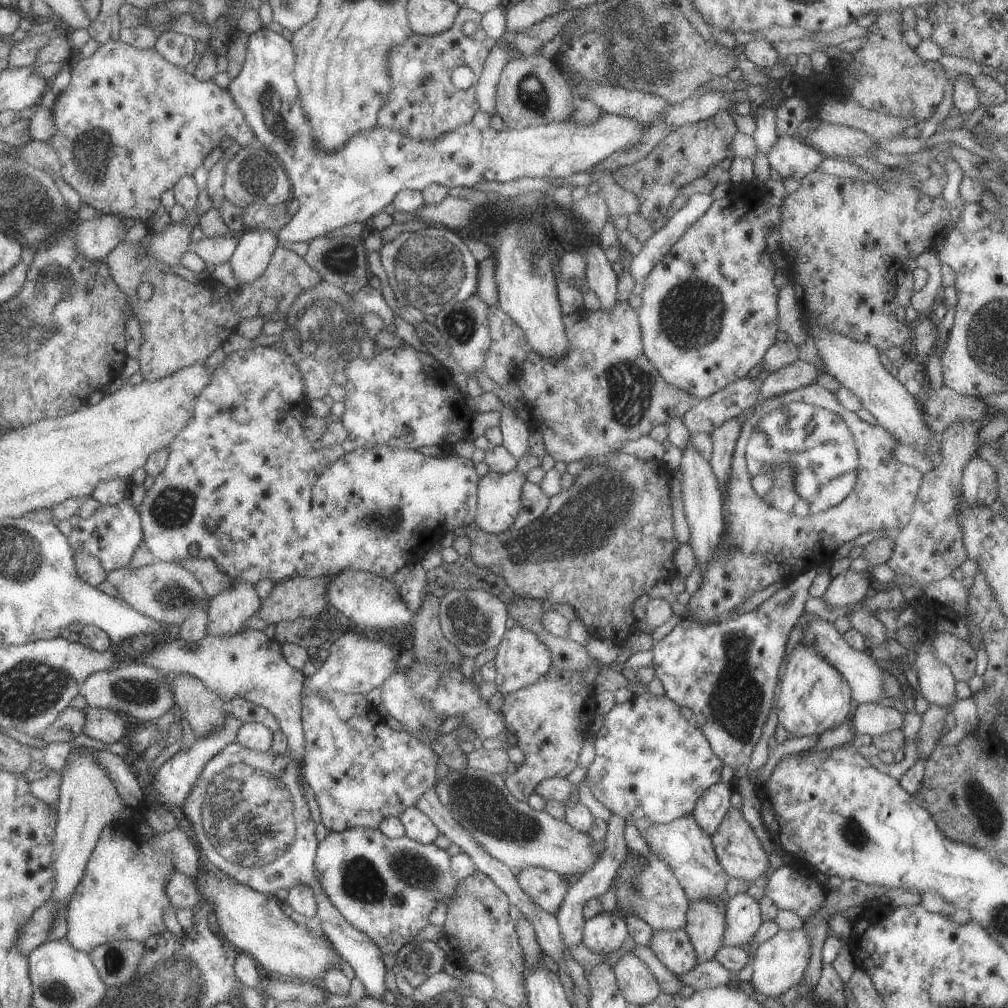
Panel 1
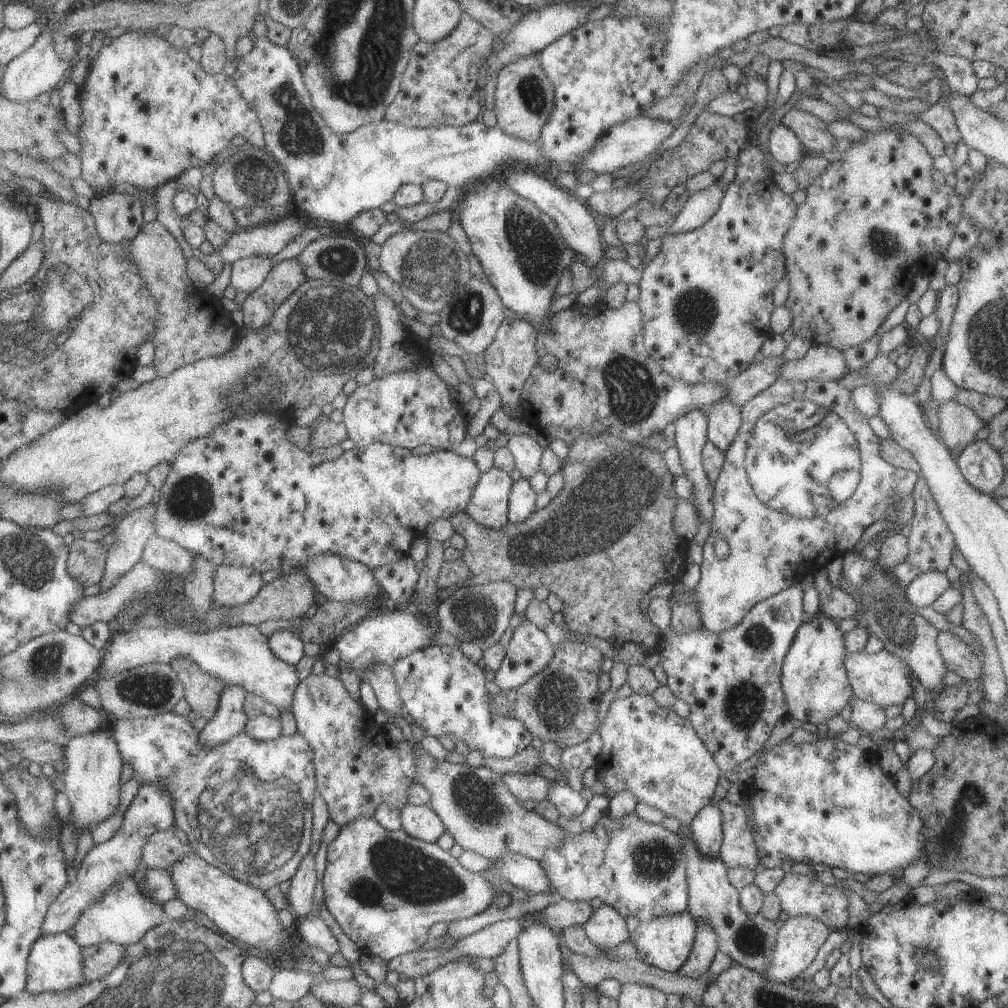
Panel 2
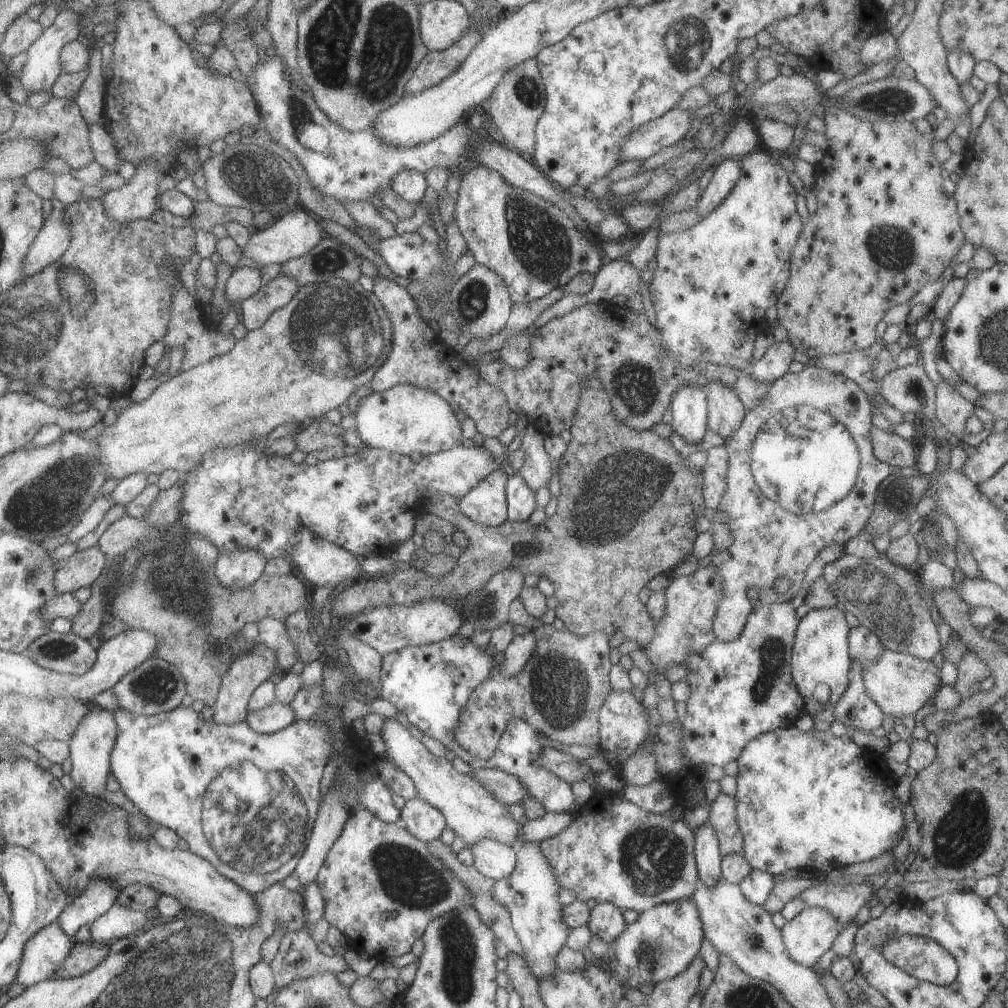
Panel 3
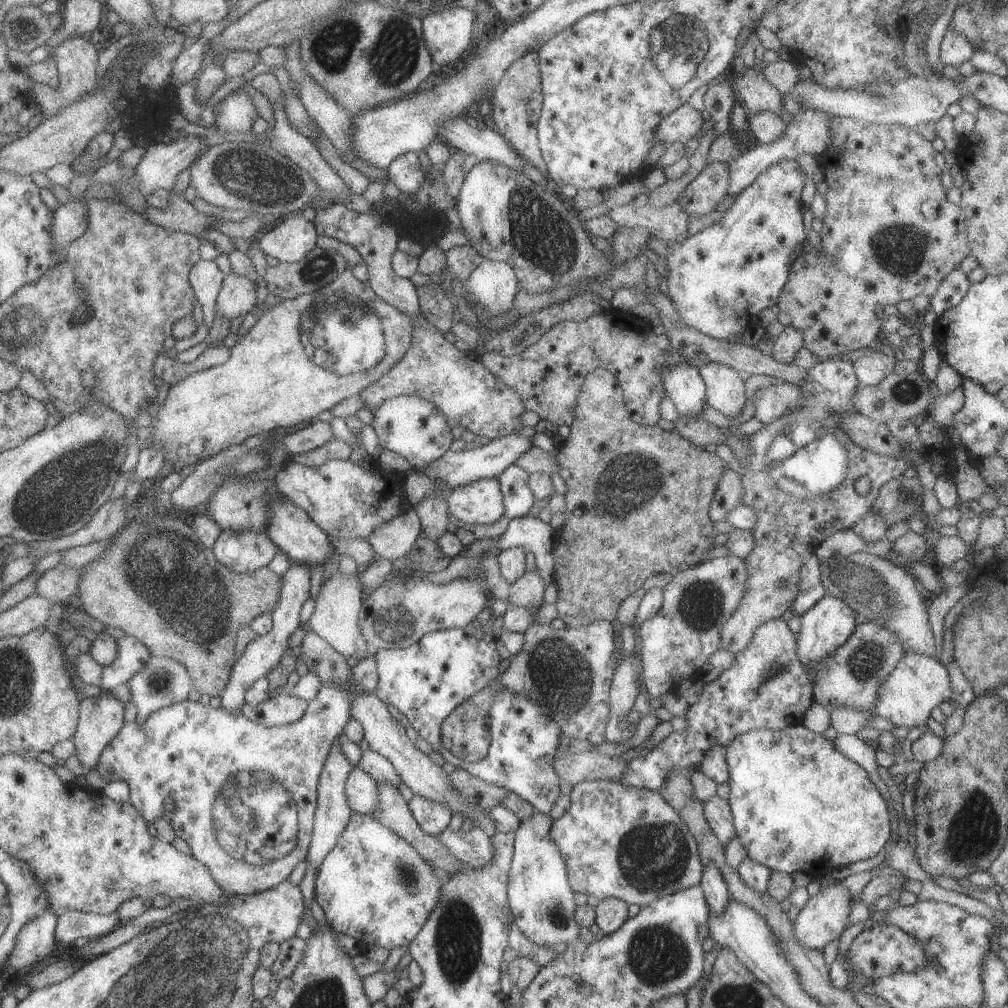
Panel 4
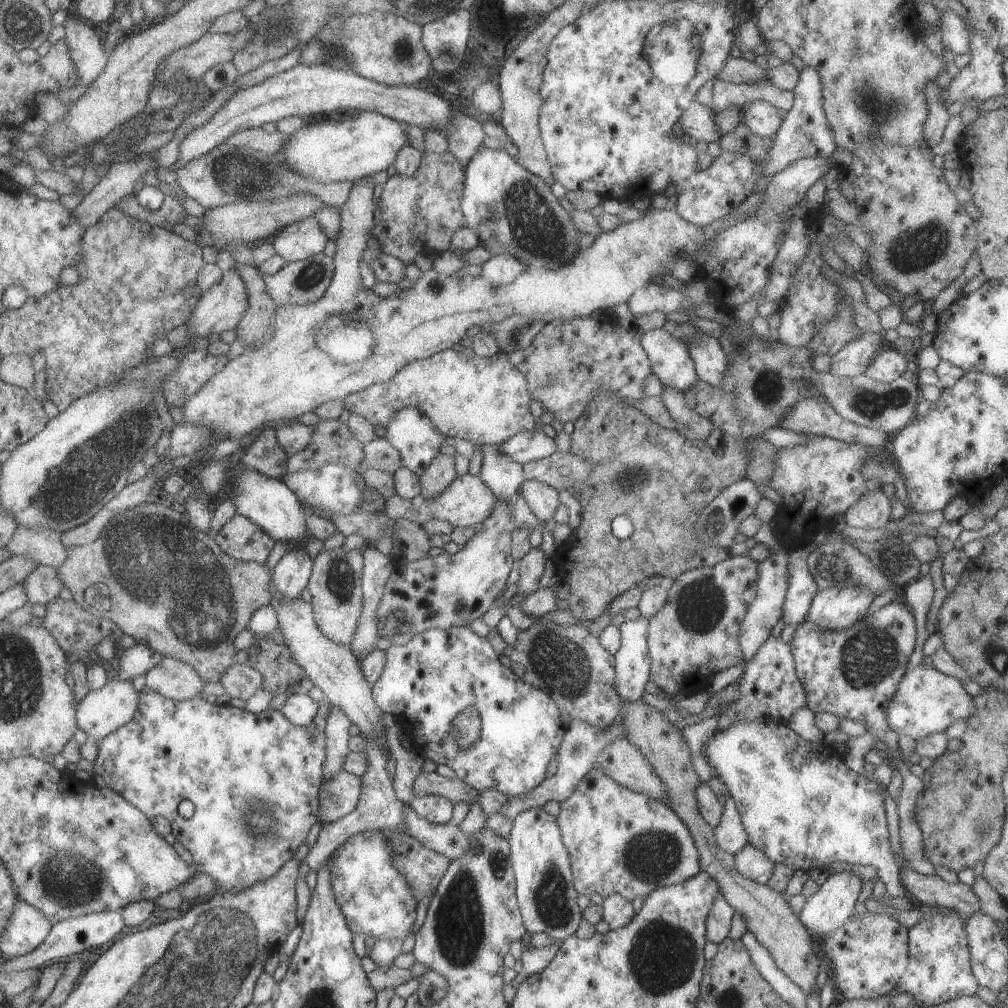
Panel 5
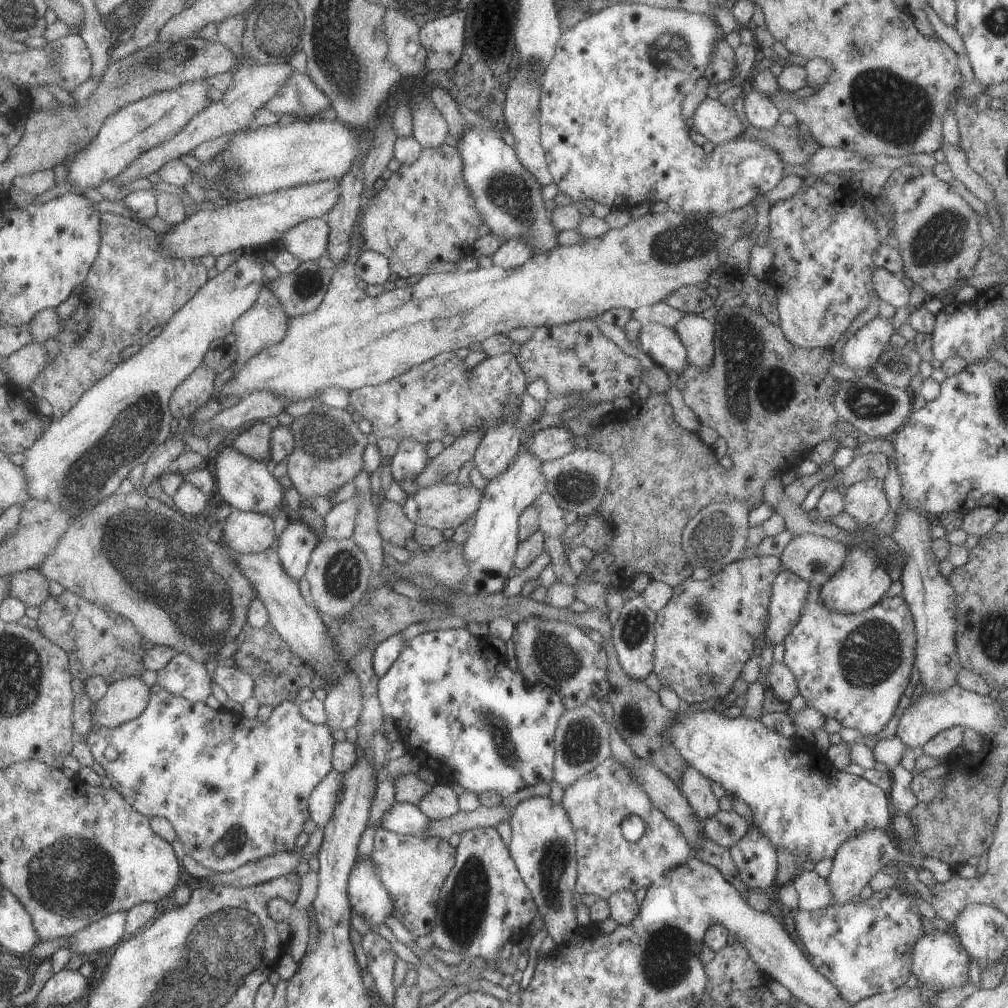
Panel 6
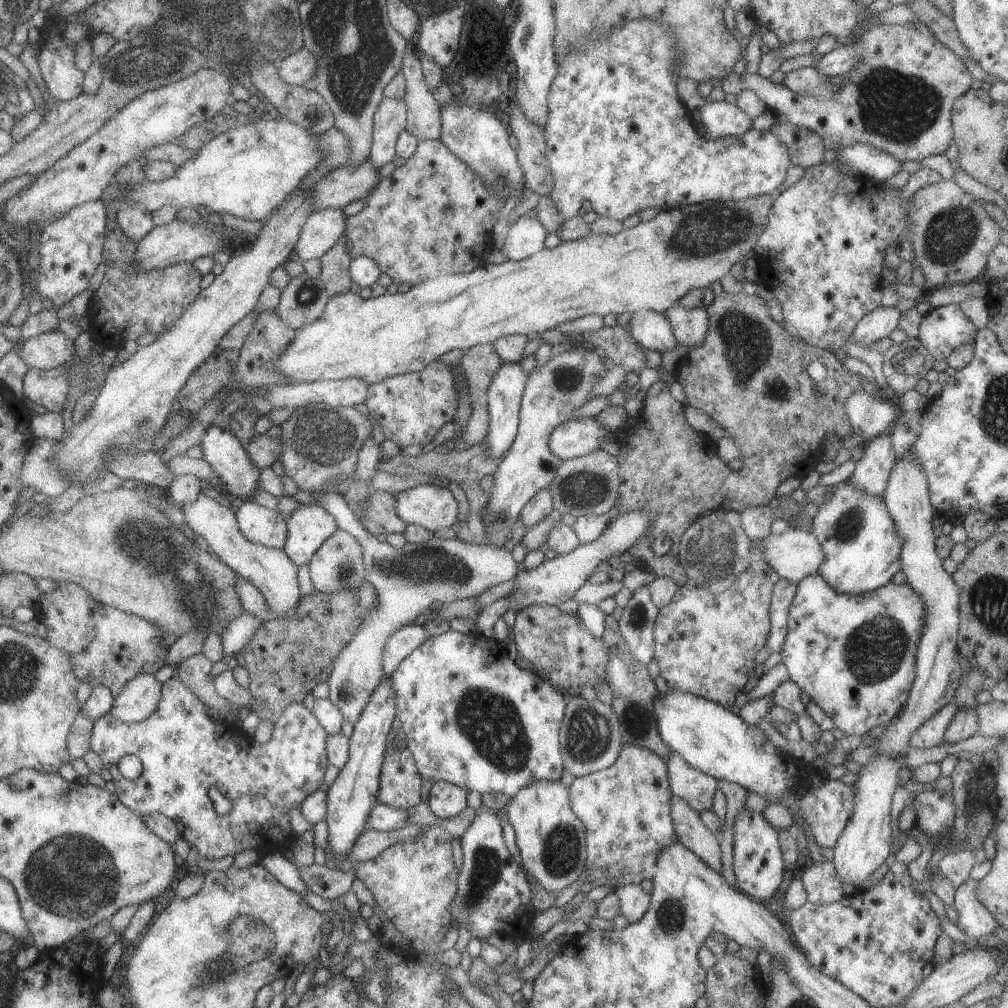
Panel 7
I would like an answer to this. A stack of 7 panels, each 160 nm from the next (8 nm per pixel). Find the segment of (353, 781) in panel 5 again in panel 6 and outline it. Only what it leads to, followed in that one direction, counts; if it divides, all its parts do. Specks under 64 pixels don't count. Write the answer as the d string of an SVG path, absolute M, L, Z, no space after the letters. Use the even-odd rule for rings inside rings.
M331 769L319 784L310 792L308 798L308 818L317 827L323 828L331 818L333 807L337 804L337 793L340 791L340 774Z

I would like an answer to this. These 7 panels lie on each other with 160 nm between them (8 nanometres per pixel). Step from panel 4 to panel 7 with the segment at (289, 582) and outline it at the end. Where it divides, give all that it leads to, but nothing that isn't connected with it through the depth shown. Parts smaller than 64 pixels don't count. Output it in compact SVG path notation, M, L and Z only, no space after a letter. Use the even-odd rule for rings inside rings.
M299 505L285 518L288 535L283 552L297 567L306 565L323 541L335 532L336 520L321 505Z

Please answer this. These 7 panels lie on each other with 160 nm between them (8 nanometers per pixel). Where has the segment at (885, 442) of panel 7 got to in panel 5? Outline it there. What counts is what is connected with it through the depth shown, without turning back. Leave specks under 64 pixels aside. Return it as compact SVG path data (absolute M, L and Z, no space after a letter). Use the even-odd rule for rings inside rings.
M880 488L865 492L844 513L846 525L861 529L883 528L890 520L890 502Z

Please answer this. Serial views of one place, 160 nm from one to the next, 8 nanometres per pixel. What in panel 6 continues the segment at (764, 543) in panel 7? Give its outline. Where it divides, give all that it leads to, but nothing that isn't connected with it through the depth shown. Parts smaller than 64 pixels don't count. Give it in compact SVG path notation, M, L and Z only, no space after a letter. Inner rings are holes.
M813 533L795 535L778 556L782 568L820 588L845 560L843 544Z

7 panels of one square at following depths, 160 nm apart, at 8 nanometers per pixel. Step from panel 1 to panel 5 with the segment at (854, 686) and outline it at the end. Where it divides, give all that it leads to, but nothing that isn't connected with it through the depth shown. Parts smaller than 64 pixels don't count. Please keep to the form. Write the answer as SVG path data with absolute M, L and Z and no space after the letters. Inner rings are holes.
M918 664L914 670L903 672L893 698L885 706L887 724L897 736L909 736L917 741L945 731L957 720L967 721L967 716L974 712L971 700L959 679L942 674L931 666Z

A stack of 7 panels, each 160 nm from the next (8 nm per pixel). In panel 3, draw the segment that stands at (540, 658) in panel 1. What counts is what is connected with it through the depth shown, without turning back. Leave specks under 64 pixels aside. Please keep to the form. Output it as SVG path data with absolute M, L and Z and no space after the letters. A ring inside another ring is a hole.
M530 630L519 636L513 636L505 652L505 660L500 665L498 675L509 678L521 672L521 668L527 664L528 660L534 655L537 638L535 632Z

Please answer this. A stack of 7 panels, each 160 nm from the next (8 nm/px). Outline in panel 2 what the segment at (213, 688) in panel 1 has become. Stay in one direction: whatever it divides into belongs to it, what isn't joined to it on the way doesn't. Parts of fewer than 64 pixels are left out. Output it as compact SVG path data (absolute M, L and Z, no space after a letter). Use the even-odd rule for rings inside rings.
M142 625L141 626L133 626L135 630L131 630L131 632L124 632L123 634L113 634L113 638L111 638L111 644L109 644L109 649L105 648L105 651L103 654L103 660L101 660L101 666L98 666L98 669L96 670L96 673L94 674L93 678L89 680L87 683L82 684L82 687L78 690L76 694L79 694L81 689L88 684L93 684L94 680L97 677L100 678L107 678L107 676L115 676L117 672L122 672L123 670L130 670L139 666L143 666L145 664L169 664L171 660L175 660L175 658L186 658L186 660L190 660L193 662L193 664L196 664L197 668L203 672L203 674L209 674L209 676L213 678L217 678L217 680L221 680L223 682L224 686L237 686L239 688L243 688L246 693L251 692L253 696L259 696L259 698L263 700L267 700L269 704L273 704L275 708L280 710L291 710L291 702L293 702L293 694L295 692L295 688L297 688L297 684L299 684L299 678L297 678L297 672L295 672L295 668L293 666L289 666L289 664L285 664L285 662L282 662L271 652L271 648L269 648L269 644L267 644L267 637L263 636L259 630L257 630L257 625L240 625L237 627L222 627L221 629L216 630L209 630L206 632L196 632L192 633L191 630L185 629L183 626L170 626L168 625L165 628L145 628Z

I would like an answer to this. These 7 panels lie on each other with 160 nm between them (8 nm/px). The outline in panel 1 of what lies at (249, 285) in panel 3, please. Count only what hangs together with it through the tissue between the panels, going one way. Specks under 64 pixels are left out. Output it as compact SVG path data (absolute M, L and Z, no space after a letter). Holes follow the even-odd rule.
M269 227L264 230L245 229L229 258L237 283L251 282L261 276L277 246L275 231Z

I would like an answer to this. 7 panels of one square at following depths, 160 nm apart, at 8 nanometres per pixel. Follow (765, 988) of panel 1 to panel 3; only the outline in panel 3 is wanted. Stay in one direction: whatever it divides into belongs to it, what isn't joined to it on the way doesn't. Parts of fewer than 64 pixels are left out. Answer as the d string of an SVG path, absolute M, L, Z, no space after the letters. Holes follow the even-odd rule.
M819 907L804 908L792 920L785 922L780 929L781 940L785 946L785 952L795 964L801 964L812 968L821 955L827 950L834 948L833 940L840 931L841 924L833 918L827 910Z

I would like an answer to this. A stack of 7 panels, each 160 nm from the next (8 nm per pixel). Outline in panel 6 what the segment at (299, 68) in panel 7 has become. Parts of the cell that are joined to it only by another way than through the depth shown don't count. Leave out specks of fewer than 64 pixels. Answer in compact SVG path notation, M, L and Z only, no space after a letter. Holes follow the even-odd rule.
M288 62L268 65L240 65L237 71L232 73L232 82L219 102L212 102L205 110L192 116L189 122L167 142L162 142L135 157L133 162L128 164L114 180L129 184L137 178L143 179L147 174L156 172L166 162L188 154L190 150L202 142L251 128L251 122L254 120L253 112L263 107L272 96L277 94L277 91L285 84L294 70Z

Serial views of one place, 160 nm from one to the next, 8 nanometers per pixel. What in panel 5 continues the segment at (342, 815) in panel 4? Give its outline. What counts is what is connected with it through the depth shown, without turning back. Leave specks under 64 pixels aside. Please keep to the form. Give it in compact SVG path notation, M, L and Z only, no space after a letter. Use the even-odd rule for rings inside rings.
M329 706L329 714L325 718L324 729L325 760L322 767L322 782L343 771L343 758L348 754L347 741L351 722L339 708Z

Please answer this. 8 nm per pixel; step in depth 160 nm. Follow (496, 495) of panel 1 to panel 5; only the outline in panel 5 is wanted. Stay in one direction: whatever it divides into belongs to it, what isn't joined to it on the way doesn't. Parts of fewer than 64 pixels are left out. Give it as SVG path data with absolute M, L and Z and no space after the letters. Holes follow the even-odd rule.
M466 473L463 476L457 476L441 494L431 496L431 498L425 499L418 495L409 502L407 499L393 494L384 502L384 509L385 516L391 521L395 519L407 520L407 522L410 521L422 527L429 520L441 520L448 522L451 527L477 528L493 512L495 504L497 504L497 498L485 486L481 476L479 474L471 476L471 474Z

